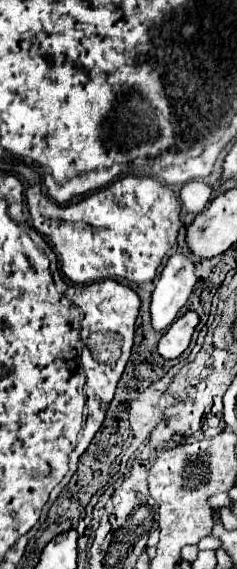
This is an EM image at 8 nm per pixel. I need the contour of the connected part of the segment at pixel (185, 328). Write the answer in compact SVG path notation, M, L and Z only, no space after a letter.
M188 310L186 314L182 314L178 320L174 320L170 324L166 334L160 338L158 354L166 360L168 358L178 358L188 348L196 326L198 326L198 314L196 312Z

